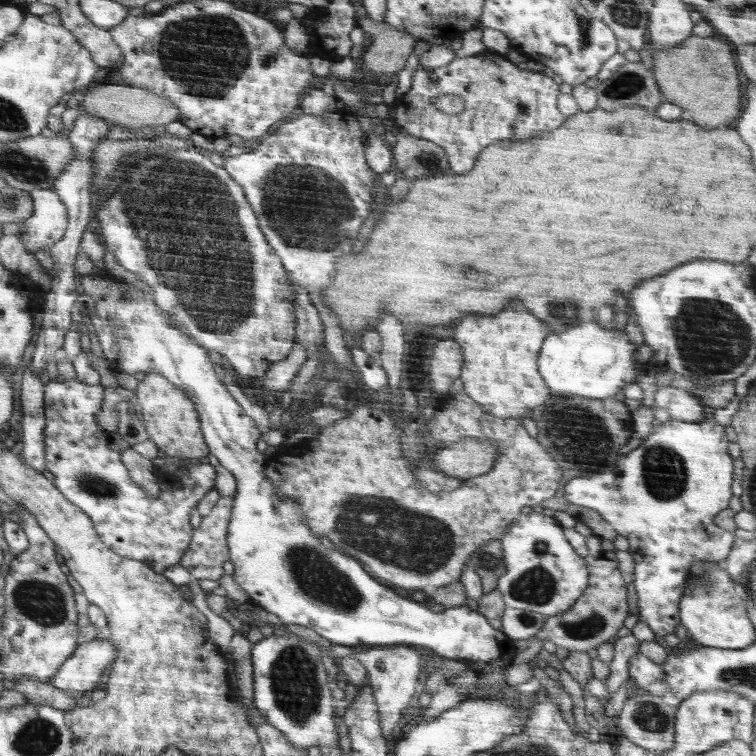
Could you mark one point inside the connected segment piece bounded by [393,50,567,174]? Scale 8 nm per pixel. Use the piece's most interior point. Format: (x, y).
(501, 102)

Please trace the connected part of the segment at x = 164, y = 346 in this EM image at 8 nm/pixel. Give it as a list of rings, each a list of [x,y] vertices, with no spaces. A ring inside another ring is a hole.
[[[107,273],[107,274],[106,274],[106,275],[101,275],[101,276],[105,276],[105,277],[106,277],[106,278],[109,278],[109,277],[110,277],[110,278],[113,278],[113,279],[114,279],[114,280],[115,280],[115,281],[116,281],[116,282],[115,282],[115,283],[114,283],[114,285],[112,285],[112,286],[111,286],[111,288],[112,288],[112,289],[110,289],[110,291],[108,291],[108,293],[106,293],[106,297],[104,297],[104,299],[102,299],[102,300],[101,300],[101,301],[98,301],[98,307],[96,307],[96,310],[95,310],[95,311],[92,311],[92,312],[89,312],[89,313],[87,313],[87,314],[88,314],[88,315],[89,315],[89,316],[90,316],[90,318],[91,318],[91,320],[92,320],[92,323],[93,323],[93,325],[94,325],[94,327],[95,327],[95,328],[96,328],[96,335],[97,335],[97,336],[98,336],[98,339],[99,339],[99,340],[100,340],[100,343],[101,343],[101,346],[102,346],[102,348],[103,348],[103,349],[104,349],[104,355],[105,355],[105,356],[106,356],[106,357],[107,357],[107,358],[108,358],[108,362],[109,362],[109,367],[111,367],[111,370],[112,370],[112,371],[113,371],[113,373],[114,373],[114,374],[117,374],[117,372],[125,372],[125,373],[126,373],[126,374],[129,374],[129,375],[135,375],[135,374],[138,374],[138,372],[143,372],[143,373],[145,373],[145,374],[149,374],[149,373],[156,373],[156,372],[160,372],[160,373],[159,373],[159,374],[162,374],[162,375],[163,375],[163,376],[164,376],[164,377],[165,377],[165,378],[168,378],[168,379],[170,379],[170,380],[171,380],[171,382],[172,382],[172,383],[175,383],[175,384],[176,384],[176,386],[178,386],[178,387],[179,387],[179,388],[180,388],[180,389],[181,389],[181,390],[184,390],[184,391],[186,391],[186,392],[187,392],[187,394],[188,394],[188,395],[189,395],[189,396],[190,396],[190,398],[191,398],[191,400],[192,400],[192,401],[194,401],[194,402],[196,402],[196,406],[197,406],[197,409],[198,409],[198,410],[199,410],[199,413],[200,413],[200,414],[201,414],[201,418],[202,418],[202,419],[203,419],[203,431],[204,431],[204,434],[205,434],[205,437],[206,437],[206,438],[207,438],[207,441],[208,441],[208,444],[209,444],[209,445],[210,445],[210,446],[211,446],[211,453],[212,453],[212,455],[214,455],[214,456],[216,456],[216,457],[217,457],[217,458],[218,458],[218,459],[219,459],[219,461],[220,461],[220,464],[221,464],[221,465],[222,465],[222,466],[223,466],[223,467],[224,467],[224,468],[225,468],[225,469],[228,469],[228,470],[230,470],[230,472],[232,472],[232,474],[233,474],[233,476],[234,476],[234,477],[235,477],[235,480],[236,480],[236,492],[235,492],[235,495],[234,495],[234,498],[235,498],[235,506],[234,506],[234,508],[233,508],[233,509],[232,509],[232,510],[231,510],[231,518],[230,518],[230,522],[229,522],[229,524],[228,524],[228,534],[227,534],[227,543],[228,543],[228,548],[229,548],[229,557],[230,557],[230,562],[231,562],[231,563],[232,563],[232,564],[233,564],[233,565],[234,565],[234,576],[233,576],[233,578],[234,578],[234,580],[236,580],[236,582],[238,582],[238,584],[239,584],[239,585],[240,585],[240,588],[243,588],[243,589],[244,589],[244,590],[245,590],[245,591],[246,591],[246,593],[248,593],[248,595],[250,595],[250,599],[251,599],[251,600],[250,600],[250,601],[249,601],[249,603],[250,603],[250,604],[258,604],[258,605],[260,605],[260,606],[261,606],[261,607],[262,607],[262,608],[264,608],[264,609],[266,609],[266,611],[268,611],[268,612],[270,612],[270,613],[272,613],[272,614],[276,614],[276,616],[278,616],[278,618],[280,618],[280,620],[281,620],[281,621],[282,621],[282,622],[283,622],[283,624],[298,624],[298,625],[300,625],[300,626],[305,626],[305,627],[308,627],[308,628],[312,628],[312,630],[314,630],[314,632],[317,632],[317,633],[318,633],[318,634],[320,634],[320,636],[323,636],[323,637],[324,637],[324,638],[326,638],[326,639],[328,639],[328,640],[329,640],[329,641],[331,641],[331,642],[332,642],[332,643],[333,643],[333,644],[341,644],[341,645],[344,645],[344,646],[351,646],[351,647],[357,647],[357,648],[361,648],[361,647],[363,647],[363,646],[366,646],[366,645],[368,645],[368,644],[378,644],[378,645],[380,645],[380,646],[386,646],[386,647],[390,647],[390,646],[392,646],[392,645],[416,645],[416,646],[426,646],[426,648],[429,648],[429,649],[431,649],[431,650],[433,650],[433,651],[434,651],[434,652],[436,652],[436,653],[437,653],[437,654],[438,654],[438,655],[441,655],[441,656],[442,656],[442,657],[448,657],[448,658],[451,658],[451,659],[458,659],[458,660],[459,660],[459,661],[463,661],[463,662],[466,662],[466,663],[467,663],[467,664],[468,664],[468,665],[469,665],[469,666],[470,666],[470,667],[471,667],[471,668],[475,668],[475,669],[476,669],[476,670],[477,670],[477,671],[479,671],[479,672],[480,672],[480,673],[482,673],[482,674],[488,674],[488,676],[491,676],[491,675],[493,675],[493,674],[497,674],[497,672],[500,672],[500,674],[502,674],[502,672],[507,672],[507,670],[508,670],[508,669],[509,669],[509,668],[510,668],[510,666],[511,666],[511,662],[512,662],[512,661],[513,661],[513,660],[514,660],[514,656],[515,656],[515,653],[516,653],[516,648],[515,648],[515,641],[514,641],[514,640],[513,640],[513,639],[511,639],[511,638],[510,638],[510,637],[509,637],[509,636],[508,636],[508,635],[507,635],[507,634],[506,634],[506,633],[504,633],[504,632],[503,632],[503,631],[502,631],[502,630],[500,630],[500,628],[495,628],[495,627],[493,627],[493,626],[492,626],[492,625],[491,625],[491,623],[489,623],[489,622],[488,622],[488,619],[487,619],[487,618],[484,618],[484,615],[483,615],[483,614],[480,614],[480,613],[478,613],[478,611],[474,611],[474,610],[470,610],[470,608],[469,608],[469,607],[468,607],[468,606],[467,606],[467,605],[466,605],[466,604],[465,604],[465,605],[463,605],[463,606],[460,606],[460,607],[454,607],[454,608],[447,608],[447,609],[445,609],[445,610],[444,610],[444,611],[443,611],[443,612],[432,612],[432,610],[430,610],[430,608],[426,608],[426,604],[418,604],[418,602],[414,602],[414,601],[413,601],[413,602],[410,602],[410,600],[406,600],[406,598],[400,598],[400,596],[396,596],[396,594],[394,594],[394,592],[392,592],[392,590],[388,590],[388,588],[386,588],[386,585],[384,585],[384,586],[382,586],[382,584],[378,584],[378,582],[376,582],[376,580],[374,580],[374,578],[373,578],[373,577],[372,577],[372,576],[370,576],[370,574],[366,574],[366,570],[364,570],[364,568],[362,568],[362,564],[360,564],[360,561],[359,561],[359,559],[356,559],[356,558],[352,558],[352,556],[351,556],[351,555],[346,555],[346,554],[344,554],[344,553],[343,553],[343,552],[342,552],[342,551],[338,551],[338,550],[337,550],[337,549],[336,549],[336,548],[326,548],[326,547],[325,547],[325,546],[324,546],[324,545],[323,545],[323,544],[322,544],[322,543],[321,543],[321,542],[320,542],[320,539],[318,539],[318,538],[316,538],[316,536],[315,536],[315,534],[314,534],[314,533],[313,533],[313,531],[312,531],[312,528],[311,528],[311,527],[310,527],[310,526],[308,526],[308,520],[307,520],[307,519],[306,519],[306,518],[304,518],[304,512],[303,512],[303,511],[302,511],[302,510],[300,510],[300,504],[299,504],[299,503],[296,503],[296,502],[294,502],[294,500],[291,500],[291,499],[290,499],[290,498],[284,498],[284,492],[283,492],[283,491],[282,491],[282,490],[280,490],[280,486],[276,486],[276,484],[275,484],[275,483],[274,483],[274,482],[272,482],[272,480],[271,480],[271,479],[270,479],[270,478],[268,478],[268,476],[267,476],[267,469],[266,469],[266,467],[264,467],[264,460],[266,460],[266,456],[264,456],[264,454],[260,454],[260,452],[258,452],[258,450],[256,450],[256,440],[258,440],[258,438],[260,438],[260,432],[258,432],[258,428],[256,428],[256,422],[254,422],[254,420],[252,420],[252,418],[250,418],[250,416],[248,416],[248,414],[246,414],[246,413],[245,413],[245,412],[242,412],[242,408],[240,408],[240,405],[239,405],[239,404],[238,404],[238,402],[236,402],[236,400],[234,400],[234,398],[232,398],[232,396],[230,396],[230,392],[228,392],[228,390],[226,390],[226,386],[224,386],[224,384],[222,384],[222,382],[220,382],[220,374],[218,374],[218,372],[216,372],[216,368],[214,368],[214,366],[216,366],[216,364],[214,364],[214,362],[212,362],[212,356],[210,356],[210,352],[211,352],[211,350],[210,350],[210,349],[206,349],[206,348],[205,348],[205,347],[204,347],[204,346],[203,346],[203,345],[202,345],[202,344],[200,344],[200,343],[199,343],[199,342],[198,342],[198,341],[197,341],[197,339],[196,339],[196,338],[195,338],[195,337],[194,337],[194,336],[193,336],[193,335],[190,335],[190,334],[189,334],[189,333],[188,333],[188,332],[187,332],[187,331],[186,331],[186,330],[184,330],[184,328],[183,328],[183,327],[181,327],[181,325],[179,325],[179,323],[177,323],[177,321],[176,321],[176,319],[175,319],[175,318],[174,318],[174,316],[173,316],[173,315],[172,315],[172,314],[171,314],[171,313],[168,313],[168,311],[167,311],[167,310],[164,310],[164,309],[163,309],[163,308],[162,308],[162,307],[161,307],[161,306],[160,306],[160,305],[158,305],[158,303],[157,303],[157,302],[156,302],[156,297],[155,297],[155,289],[154,289],[154,288],[152,288],[152,289],[151,289],[151,291],[149,291],[149,292],[146,292],[146,290],[144,290],[144,288],[138,288],[138,286],[134,286],[134,284],[128,284],[128,282],[125,282],[125,281],[118,281],[118,280],[116,280],[116,279],[115,279],[115,278],[114,278],[114,277],[113,277],[113,276],[112,276],[112,275],[110,275],[110,274],[109,274],[109,273]]]

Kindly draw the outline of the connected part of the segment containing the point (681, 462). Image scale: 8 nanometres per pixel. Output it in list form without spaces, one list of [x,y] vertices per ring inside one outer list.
[[[712,415],[704,421],[684,422],[676,419],[657,423],[654,432],[644,438],[644,442],[622,455],[614,468],[580,476],[569,480],[564,486],[568,502],[580,505],[598,514],[617,532],[628,540],[628,552],[634,562],[634,582],[637,592],[637,617],[644,622],[655,636],[668,636],[676,632],[680,624],[678,612],[687,592],[687,582],[691,578],[691,568],[696,562],[718,562],[723,564],[734,546],[734,533],[714,524],[712,518],[721,510],[728,508],[732,498],[730,486],[734,482],[732,456],[728,454],[728,438],[724,428]]]

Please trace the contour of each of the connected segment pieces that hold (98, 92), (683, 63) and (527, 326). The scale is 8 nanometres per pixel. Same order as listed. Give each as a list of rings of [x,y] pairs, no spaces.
[[[122,81],[113,84],[101,84],[87,92],[84,101],[80,102],[84,114],[96,114],[110,121],[111,125],[126,128],[163,128],[183,118],[182,109],[168,95],[158,94],[146,87],[126,85]]]
[[[693,34],[674,48],[654,48],[652,53],[653,73],[656,75],[656,82],[659,82],[660,90],[664,90],[664,96],[670,102],[690,110],[694,122],[700,122],[700,126],[712,130],[722,128],[734,118],[742,116],[744,106],[740,78],[730,45],[716,40],[716,36],[700,38]]]
[[[516,302],[496,316],[464,318],[454,332],[454,340],[464,346],[466,364],[459,376],[464,383],[463,392],[501,419],[523,419],[530,408],[544,404],[550,388],[536,370],[536,358],[548,330],[540,318],[528,314]]]

